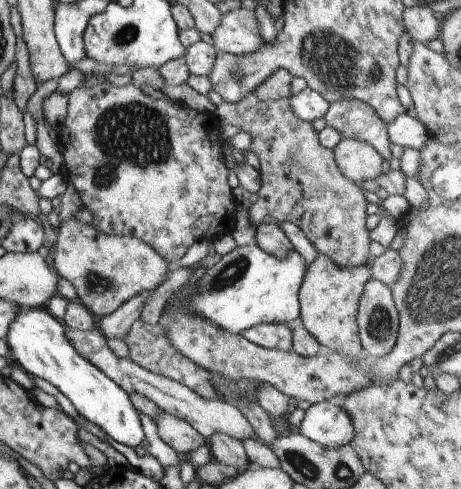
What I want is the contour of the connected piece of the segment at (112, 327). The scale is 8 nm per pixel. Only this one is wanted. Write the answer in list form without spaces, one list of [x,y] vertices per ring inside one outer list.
[[[146,290],[133,295],[111,314],[98,318],[97,328],[104,334],[104,338],[121,338],[130,329],[133,321],[138,319],[144,302],[154,290]]]

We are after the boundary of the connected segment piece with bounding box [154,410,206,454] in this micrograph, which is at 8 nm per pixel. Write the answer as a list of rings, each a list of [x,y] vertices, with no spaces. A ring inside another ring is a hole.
[[[160,410],[159,418],[154,419],[161,440],[175,452],[189,453],[206,444],[206,440],[190,424]]]

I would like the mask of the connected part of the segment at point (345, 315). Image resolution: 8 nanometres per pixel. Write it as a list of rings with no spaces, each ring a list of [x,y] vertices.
[[[321,255],[308,264],[298,290],[299,317],[303,328],[318,344],[349,357],[362,354],[356,310],[362,288],[369,278],[370,260],[363,269],[338,269]]]

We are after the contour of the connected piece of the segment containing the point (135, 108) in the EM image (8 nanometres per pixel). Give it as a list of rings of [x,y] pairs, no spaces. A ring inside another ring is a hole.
[[[105,82],[97,84],[92,88],[78,86],[68,95],[66,115],[61,124],[55,127],[59,149],[61,148],[64,165],[62,172],[65,180],[71,182],[75,190],[79,192],[82,206],[92,214],[91,224],[97,231],[105,235],[136,236],[139,240],[148,244],[155,252],[163,256],[171,267],[179,263],[179,259],[191,244],[200,239],[211,239],[220,235],[229,234],[234,225],[234,214],[236,213],[236,202],[232,196],[231,189],[227,184],[228,164],[225,162],[227,152],[221,140],[221,132],[216,124],[215,115],[207,112],[195,112],[183,104],[177,104],[169,98],[152,98],[144,94],[135,84],[128,83],[124,86],[115,86],[113,83]]]

